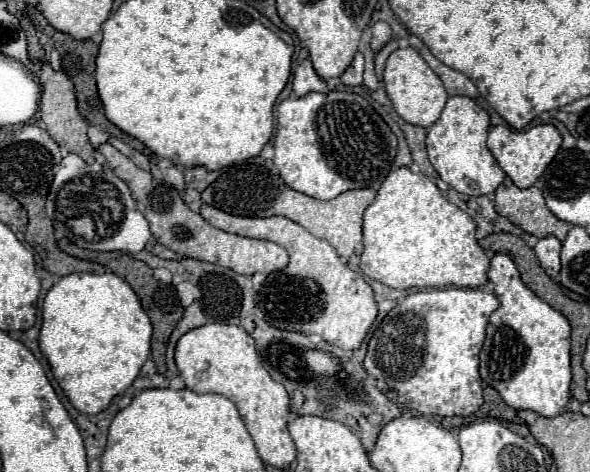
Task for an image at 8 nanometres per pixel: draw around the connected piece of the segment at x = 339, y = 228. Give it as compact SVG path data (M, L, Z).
M245 162L239 166L227 168L203 194L201 200L209 206L215 206L223 212L235 214L235 216L285 216L297 224L301 224L305 230L309 230L313 236L327 240L341 258L359 256L363 252L363 212L365 208L375 200L375 192L371 188L363 190L349 190L339 194L337 198L329 202L315 200L311 196L305 196L301 192L291 190L279 174L257 166L253 162Z

